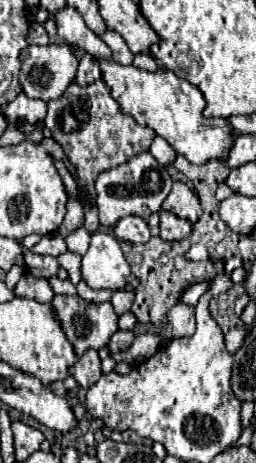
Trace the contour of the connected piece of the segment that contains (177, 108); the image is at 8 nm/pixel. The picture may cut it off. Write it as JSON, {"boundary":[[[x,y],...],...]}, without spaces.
{"boundary":[[[96,58],[102,72],[102,82],[110,88],[112,98],[120,104],[122,114],[132,116],[138,124],[152,128],[162,136],[178,154],[186,156],[192,164],[204,164],[208,160],[224,160],[228,146],[232,146],[230,124],[224,118],[204,118],[204,96],[188,80],[178,78],[170,70],[146,72],[136,66],[116,64],[112,60]]]}

